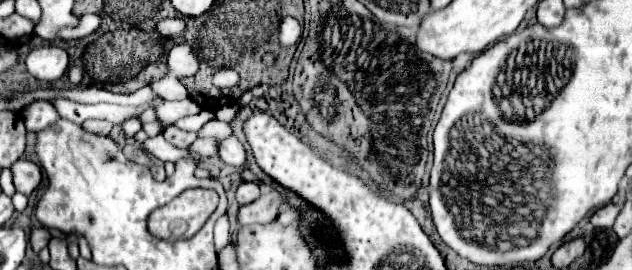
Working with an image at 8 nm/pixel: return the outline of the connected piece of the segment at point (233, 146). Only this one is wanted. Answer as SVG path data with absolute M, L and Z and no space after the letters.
M228 137L228 139L220 141L220 159L232 167L244 167L246 149L236 137Z

